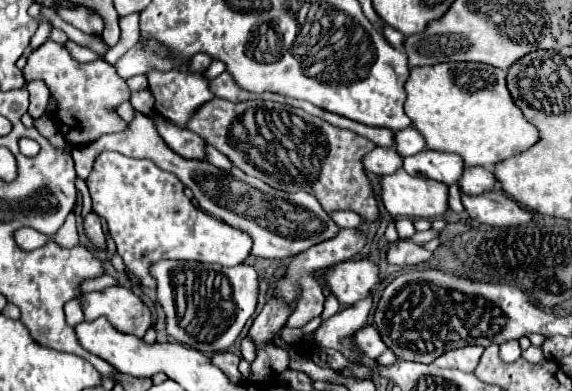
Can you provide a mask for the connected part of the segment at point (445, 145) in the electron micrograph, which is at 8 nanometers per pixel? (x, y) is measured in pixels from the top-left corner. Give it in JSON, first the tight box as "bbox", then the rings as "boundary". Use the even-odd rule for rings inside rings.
{"bbox":[406,62,540,168],"boundary":[[[450,62],[412,68],[406,82],[406,114],[426,138],[430,150],[460,154],[466,166],[494,168],[498,162],[526,152],[540,140],[538,130],[514,104],[506,88],[506,72],[478,62]]]}

